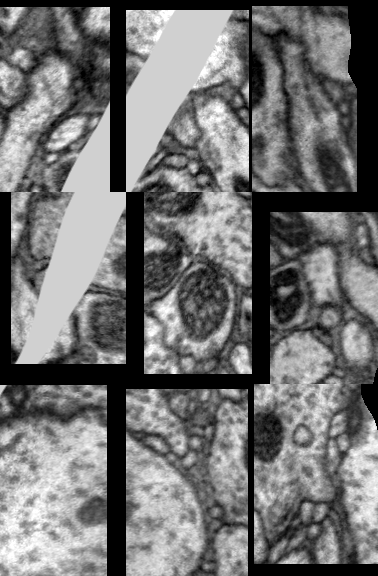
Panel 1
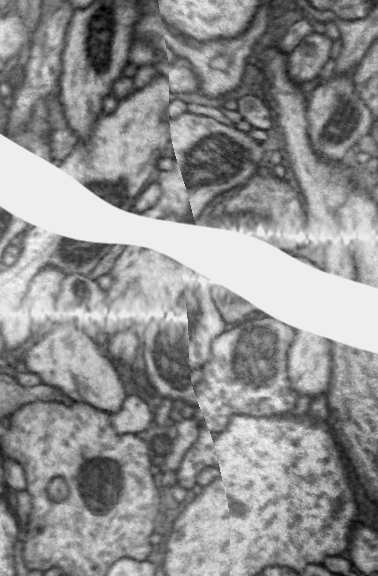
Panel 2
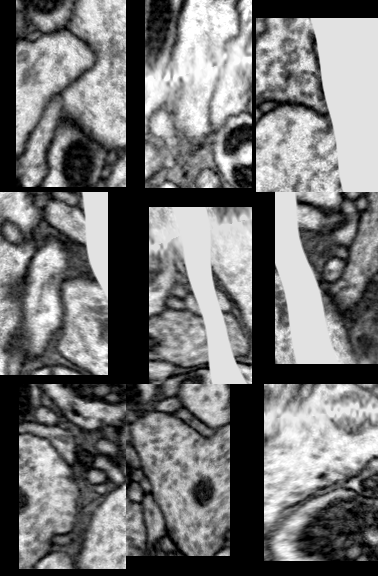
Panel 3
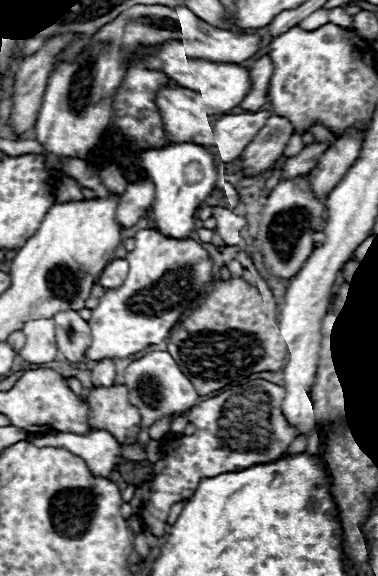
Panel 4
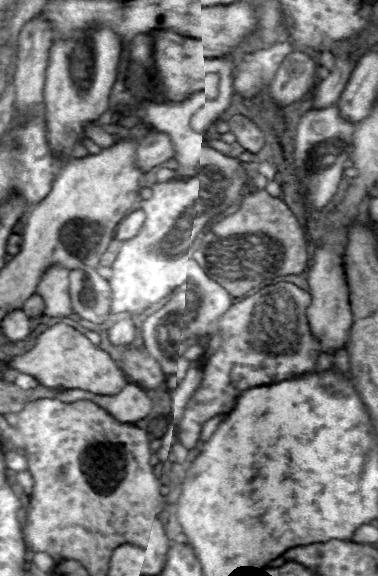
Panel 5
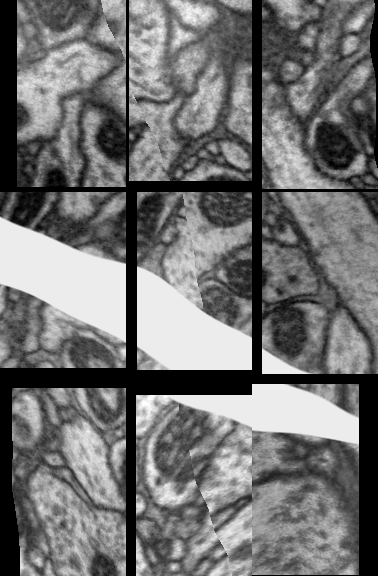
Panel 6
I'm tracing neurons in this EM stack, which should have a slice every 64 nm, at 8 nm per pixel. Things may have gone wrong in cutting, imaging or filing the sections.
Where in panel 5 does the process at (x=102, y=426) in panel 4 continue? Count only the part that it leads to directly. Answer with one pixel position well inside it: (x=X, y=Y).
(x=137, y=367)

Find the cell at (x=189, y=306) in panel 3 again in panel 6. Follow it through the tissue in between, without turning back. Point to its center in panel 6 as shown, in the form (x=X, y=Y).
(x=284, y=232)

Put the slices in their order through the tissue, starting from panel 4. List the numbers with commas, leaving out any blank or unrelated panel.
4, 5, 2, 1, 6, 3

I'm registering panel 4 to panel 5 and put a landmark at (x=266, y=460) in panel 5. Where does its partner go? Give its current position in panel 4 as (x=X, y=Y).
(x=226, y=541)

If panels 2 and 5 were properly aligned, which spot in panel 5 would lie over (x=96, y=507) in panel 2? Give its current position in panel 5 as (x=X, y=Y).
(x=99, y=489)

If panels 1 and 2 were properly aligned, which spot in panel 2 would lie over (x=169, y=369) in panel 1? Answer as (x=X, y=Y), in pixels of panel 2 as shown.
(x=211, y=388)

